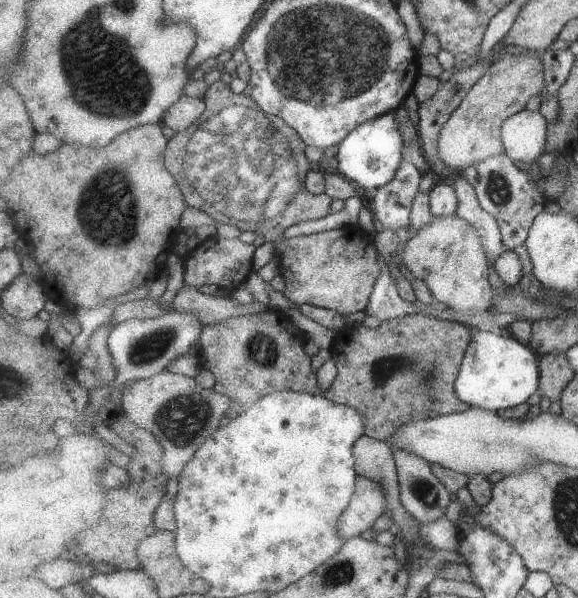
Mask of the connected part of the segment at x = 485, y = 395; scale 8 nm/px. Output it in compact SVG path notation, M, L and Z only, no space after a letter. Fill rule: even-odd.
M470 327L473 332L472 342L469 345L464 358L463 366L457 379L457 396L461 402L469 404L470 407L482 408L488 411L499 412L523 404L540 390L540 356L530 347L522 343L519 339L506 337L497 332L479 331Z

